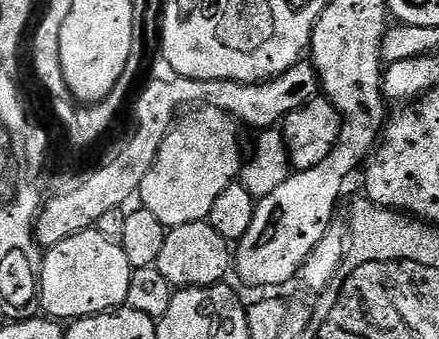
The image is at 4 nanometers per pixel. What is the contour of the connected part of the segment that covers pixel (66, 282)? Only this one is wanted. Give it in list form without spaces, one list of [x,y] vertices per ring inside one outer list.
[[[94,227],[67,237],[62,243],[51,246],[40,262],[40,291],[38,305],[49,318],[71,323],[81,317],[127,306],[130,295],[130,259],[120,243],[110,243]]]

